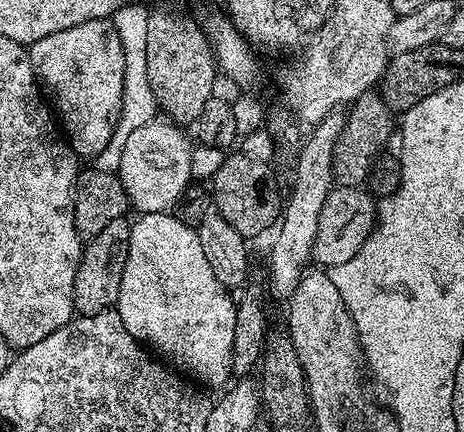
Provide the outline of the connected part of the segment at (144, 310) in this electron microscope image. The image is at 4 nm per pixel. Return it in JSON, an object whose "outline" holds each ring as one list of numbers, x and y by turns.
{"outline":[[170,212,136,218,131,221,129,255,117,302,121,323,129,335,150,346,180,374,196,382,230,378,230,360,215,361,215,313,226,311,228,290,213,275,198,232]]}

